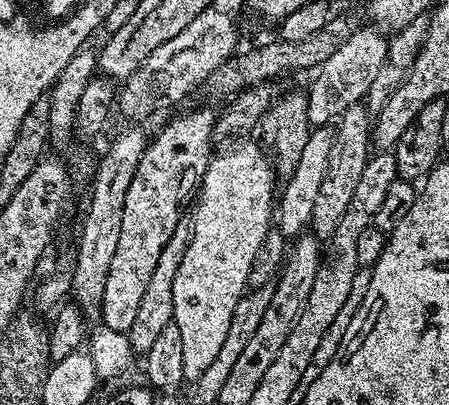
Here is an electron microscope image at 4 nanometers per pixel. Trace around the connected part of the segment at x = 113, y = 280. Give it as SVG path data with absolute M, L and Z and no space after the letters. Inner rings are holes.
M203 106L170 120L156 136L153 134L142 153L142 161L138 161L138 173L134 173L134 181L130 181L126 206L122 209L118 250L110 264L110 277L106 277L106 293L100 310L103 326L127 333L134 325L134 317L138 317L138 305L142 305L142 296L146 293L146 285L150 285L154 265L158 265L158 257L162 257L162 249L166 249L174 229L181 226L180 214L184 211L184 202L193 198L200 180L204 178L214 154L212 131L214 135L218 115L212 112L215 110L211 106Z

